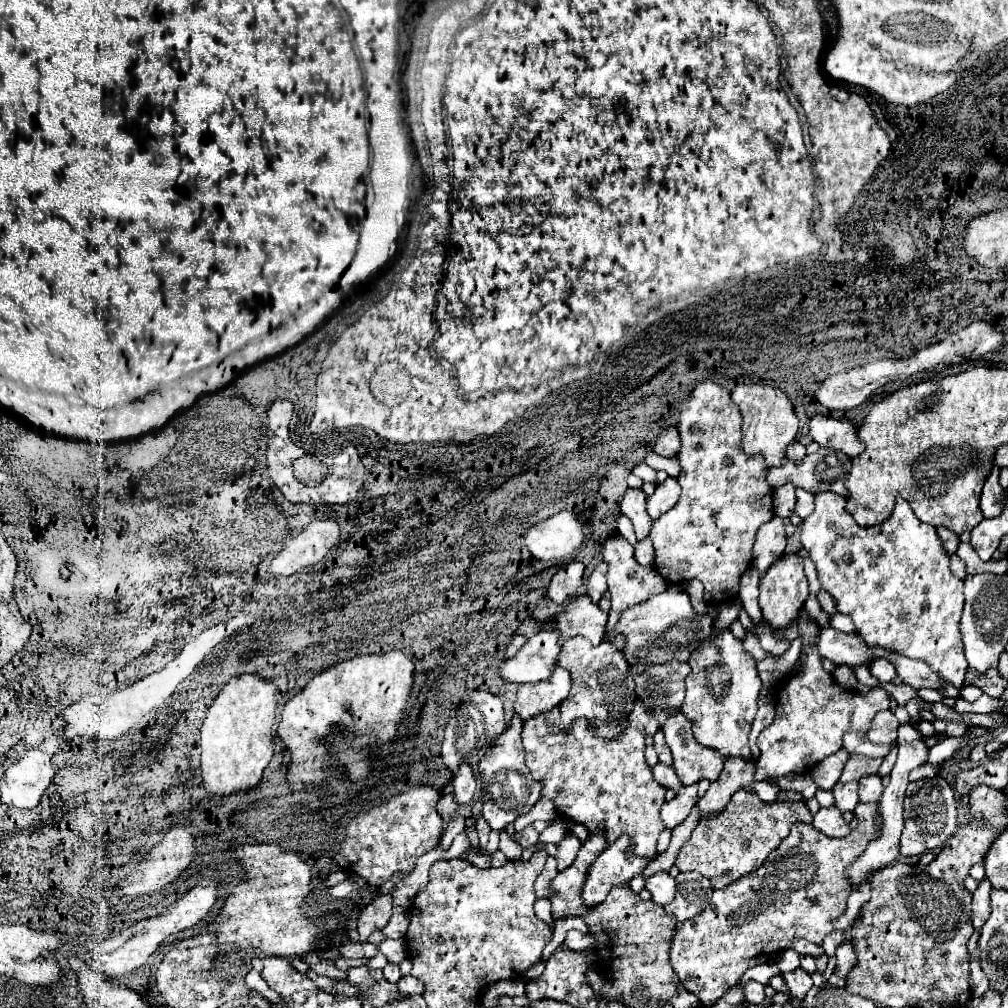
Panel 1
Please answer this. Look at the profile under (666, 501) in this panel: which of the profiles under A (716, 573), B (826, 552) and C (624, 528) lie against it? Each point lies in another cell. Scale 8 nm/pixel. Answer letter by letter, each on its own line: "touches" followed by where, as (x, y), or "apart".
A: touches (675, 503)
B: apart
C: apart

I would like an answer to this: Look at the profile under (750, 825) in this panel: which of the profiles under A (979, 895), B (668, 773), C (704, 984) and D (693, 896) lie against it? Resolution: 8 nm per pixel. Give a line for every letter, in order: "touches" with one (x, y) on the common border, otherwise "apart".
A: apart
B: apart
C: touches (766, 856)
D: touches (701, 874)

